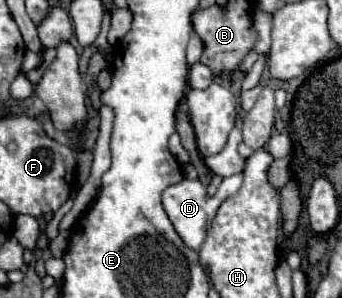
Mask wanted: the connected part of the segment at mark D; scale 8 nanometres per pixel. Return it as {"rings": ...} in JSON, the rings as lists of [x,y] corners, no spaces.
{"rings":[[[235,174],[235,176],[229,176],[221,182],[221,186],[217,188],[215,196],[207,196],[207,188],[199,182],[199,180],[187,180],[183,178],[183,182],[179,184],[173,184],[169,186],[165,192],[163,192],[163,208],[171,220],[171,224],[175,226],[175,232],[181,236],[181,240],[195,252],[199,252],[203,240],[205,240],[205,234],[221,206],[221,202],[229,196],[233,196],[239,188],[241,188],[241,182],[243,182],[243,176],[241,174]]]}

